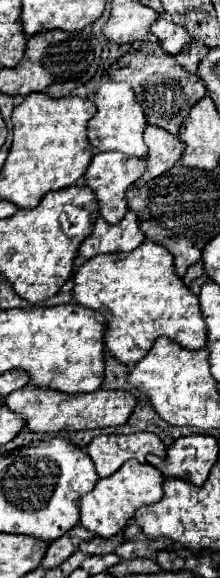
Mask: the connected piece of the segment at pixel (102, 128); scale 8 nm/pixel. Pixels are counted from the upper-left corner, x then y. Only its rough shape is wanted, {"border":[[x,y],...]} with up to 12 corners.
{"border":[[126,82],[94,96],[88,140],[96,152],[146,156],[146,118]]}

